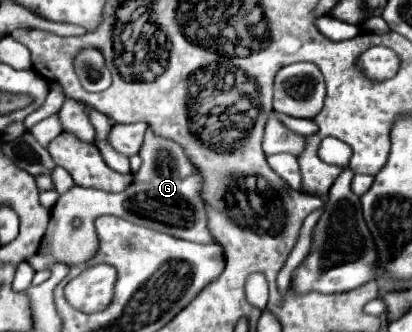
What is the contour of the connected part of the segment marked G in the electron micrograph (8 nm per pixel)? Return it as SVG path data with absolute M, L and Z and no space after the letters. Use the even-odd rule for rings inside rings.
M148 128L144 134L140 156L144 164L138 170L138 174L134 174L132 186L126 188L124 192L108 194L102 190L92 190L92 188L86 190L86 188L74 186L58 198L56 206L52 208L50 224L40 242L40 248L32 258L28 258L32 268L46 270L48 266L58 262L66 266L88 262L98 252L98 234L94 230L94 220L104 214L112 214L132 224L166 232L182 240L202 242L202 244L216 242L216 238L208 230L206 206L202 200L202 174L188 160L180 144L168 138L162 138L154 134L152 128ZM76 220L80 220L78 226L74 226Z

